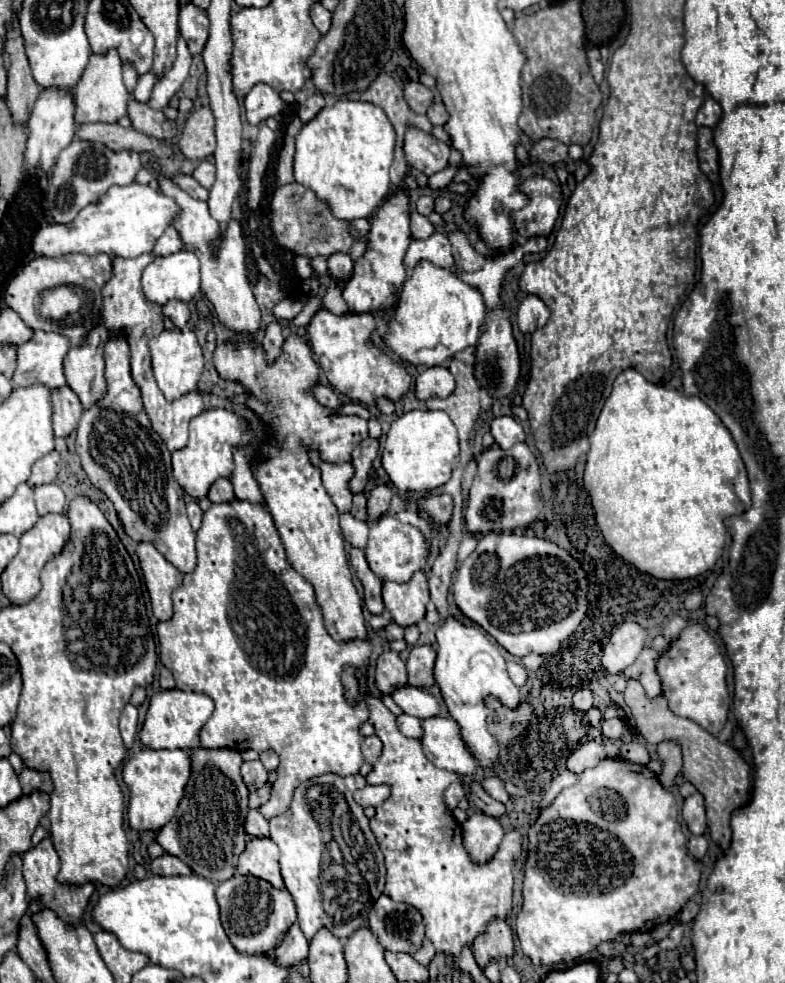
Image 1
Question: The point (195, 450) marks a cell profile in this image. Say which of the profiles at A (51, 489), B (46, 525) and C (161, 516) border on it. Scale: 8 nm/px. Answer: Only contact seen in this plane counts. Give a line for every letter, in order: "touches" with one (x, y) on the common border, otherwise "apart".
A: apart
B: apart
C: touches (174, 476)

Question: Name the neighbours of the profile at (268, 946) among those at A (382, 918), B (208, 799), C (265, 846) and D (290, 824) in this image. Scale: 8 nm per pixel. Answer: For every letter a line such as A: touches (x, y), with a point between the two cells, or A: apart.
A: apart
B: touches (225, 879)
C: touches (262, 879)
D: touches (294, 903)

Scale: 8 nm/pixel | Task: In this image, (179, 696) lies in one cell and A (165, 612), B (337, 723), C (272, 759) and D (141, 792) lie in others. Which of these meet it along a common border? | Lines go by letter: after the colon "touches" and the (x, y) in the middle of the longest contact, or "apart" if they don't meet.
A: apart
B: touches (212, 712)
C: apart
D: touches (166, 749)

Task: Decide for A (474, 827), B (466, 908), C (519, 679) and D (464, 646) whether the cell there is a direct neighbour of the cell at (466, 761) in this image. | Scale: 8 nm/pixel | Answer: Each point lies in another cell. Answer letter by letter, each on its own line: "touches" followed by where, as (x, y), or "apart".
A: apart
B: touches (433, 763)
C: apart
D: touches (465, 741)

